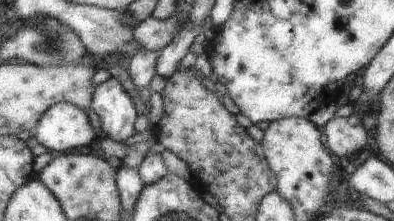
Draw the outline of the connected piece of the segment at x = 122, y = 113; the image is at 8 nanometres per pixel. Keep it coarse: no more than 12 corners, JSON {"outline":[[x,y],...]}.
{"outline":[[111,76],[94,89],[90,112],[103,138],[134,136],[132,98]]}

